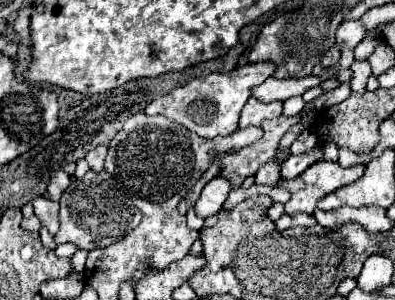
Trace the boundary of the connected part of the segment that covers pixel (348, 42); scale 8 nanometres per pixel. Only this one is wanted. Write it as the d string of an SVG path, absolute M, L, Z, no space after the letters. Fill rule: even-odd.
M347 20L347 22L343 22L343 26L340 26L335 34L337 48L339 48L342 54L341 58L335 66L331 66L331 68L323 71L321 75L323 81L334 77L337 72L351 66L351 62L355 60L353 58L353 50L365 38L365 34L367 34L367 28L363 26L361 20Z

